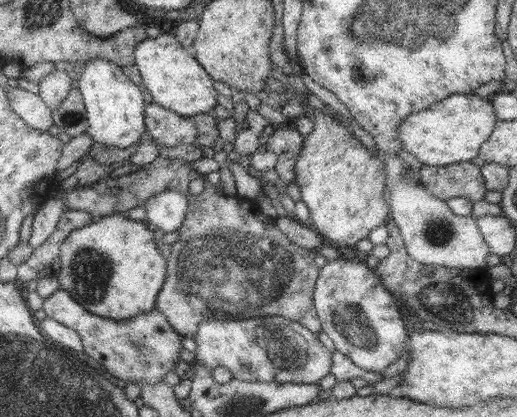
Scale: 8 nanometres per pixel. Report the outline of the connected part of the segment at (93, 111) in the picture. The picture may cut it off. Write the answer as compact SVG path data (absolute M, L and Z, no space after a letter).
M106 59L89 60L80 68L79 78L76 80L76 87L81 91L87 109L88 127L86 133L91 135L95 142L116 148L128 148L129 145L139 141L140 135L147 130L145 128L146 101L144 101L140 87L124 74L121 65L106 61Z

